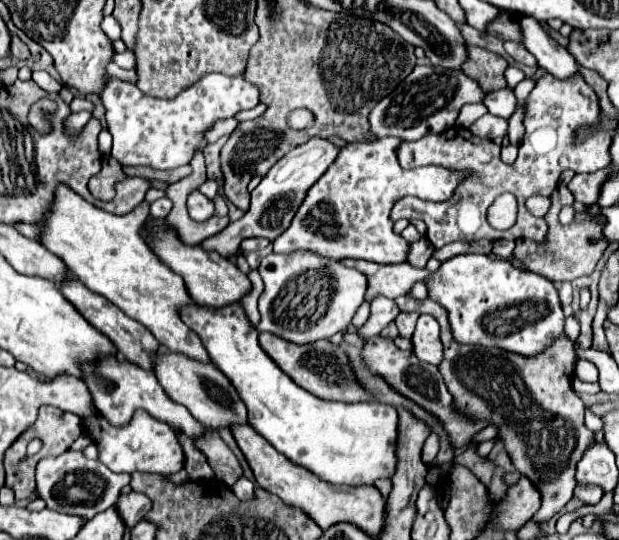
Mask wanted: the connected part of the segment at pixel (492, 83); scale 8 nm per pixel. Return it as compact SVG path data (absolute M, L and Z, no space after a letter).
M469 45L467 47L467 61L461 65L461 69L469 77L477 79L481 83L481 87L485 87L487 93L507 87L507 81L503 77L505 69L507 69L507 61L501 55L491 53L487 49Z

